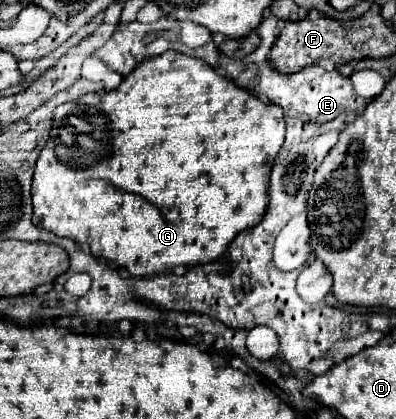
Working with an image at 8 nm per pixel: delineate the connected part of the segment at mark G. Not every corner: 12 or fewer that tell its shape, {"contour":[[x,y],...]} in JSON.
{"contour":[[167,52],[57,106],[33,222],[131,276],[261,222],[283,110]]}

